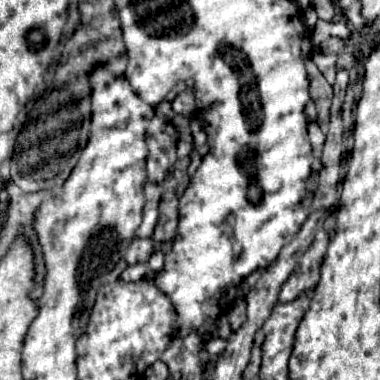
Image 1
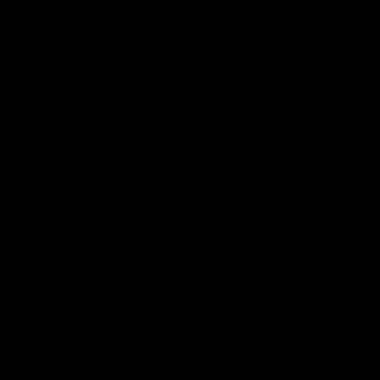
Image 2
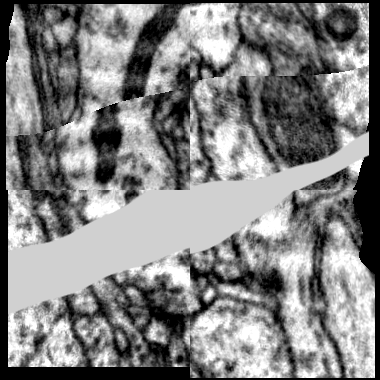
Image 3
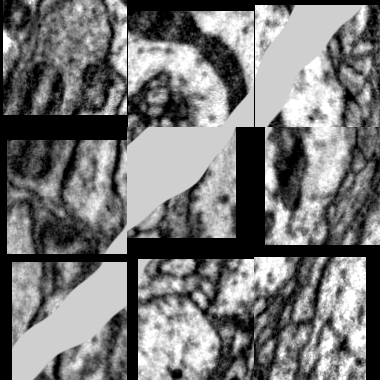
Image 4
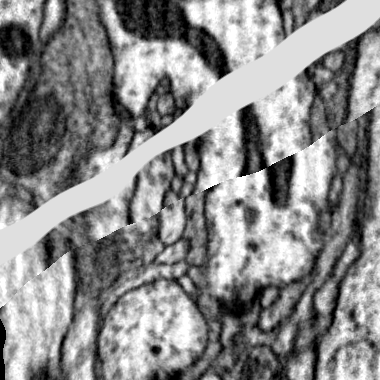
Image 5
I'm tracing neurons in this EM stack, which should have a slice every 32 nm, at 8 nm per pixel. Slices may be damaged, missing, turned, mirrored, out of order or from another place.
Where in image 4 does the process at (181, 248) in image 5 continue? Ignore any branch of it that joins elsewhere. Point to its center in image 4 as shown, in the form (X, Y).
(180, 266)

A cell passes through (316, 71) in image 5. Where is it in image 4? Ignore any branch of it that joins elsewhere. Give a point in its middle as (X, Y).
(354, 82)

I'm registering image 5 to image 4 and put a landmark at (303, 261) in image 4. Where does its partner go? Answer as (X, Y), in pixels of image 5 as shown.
(325, 257)

